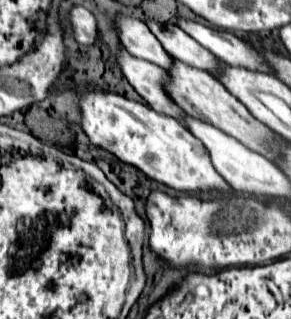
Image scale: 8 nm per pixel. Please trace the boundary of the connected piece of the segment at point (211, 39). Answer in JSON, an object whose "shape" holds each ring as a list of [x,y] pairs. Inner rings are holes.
{"shape":[[[180,17],[178,25],[192,39],[196,39],[202,47],[212,51],[224,63],[236,65],[236,67],[256,69],[256,71],[262,71],[262,73],[272,73],[270,67],[264,63],[264,59],[254,49],[250,49],[242,39],[238,39],[236,35],[232,35],[228,31],[222,31],[222,29],[200,25],[200,23],[196,23],[192,19],[186,19],[186,17]]]}

